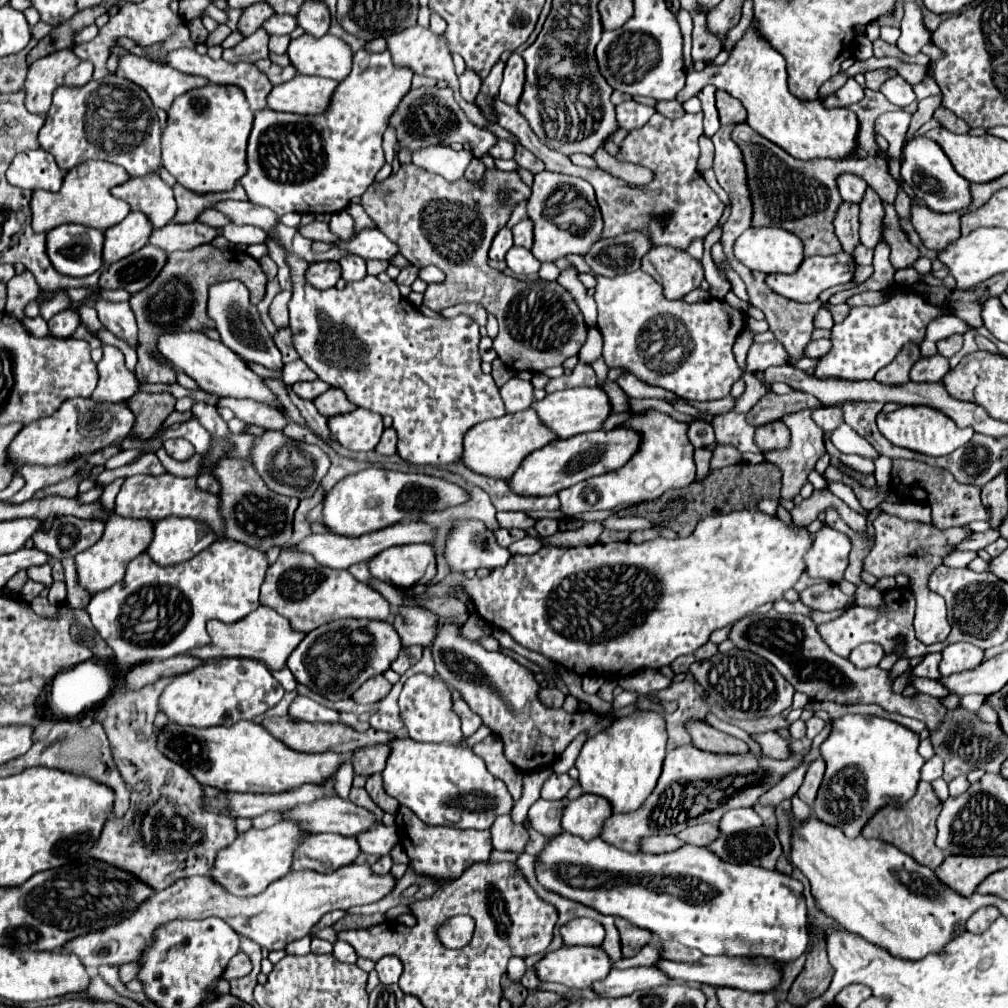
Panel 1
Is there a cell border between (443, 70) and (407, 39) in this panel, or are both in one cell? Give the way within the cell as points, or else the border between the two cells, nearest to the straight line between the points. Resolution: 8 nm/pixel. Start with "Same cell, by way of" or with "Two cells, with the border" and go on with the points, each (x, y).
Same cell, by way of (430, 45)

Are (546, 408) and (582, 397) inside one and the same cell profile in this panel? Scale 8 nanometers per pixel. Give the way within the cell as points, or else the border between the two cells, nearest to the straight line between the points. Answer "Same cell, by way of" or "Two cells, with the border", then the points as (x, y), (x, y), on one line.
Same cell, by way of (565, 406)

